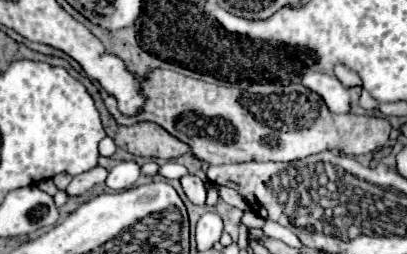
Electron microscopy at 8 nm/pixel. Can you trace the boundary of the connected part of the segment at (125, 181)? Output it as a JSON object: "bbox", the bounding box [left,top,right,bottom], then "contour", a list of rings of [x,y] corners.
{"bbox":[106,161,140,191],"contour":[[[122,161],[108,173],[106,185],[114,191],[124,191],[130,189],[138,177],[140,177],[140,165],[136,161]]]}

